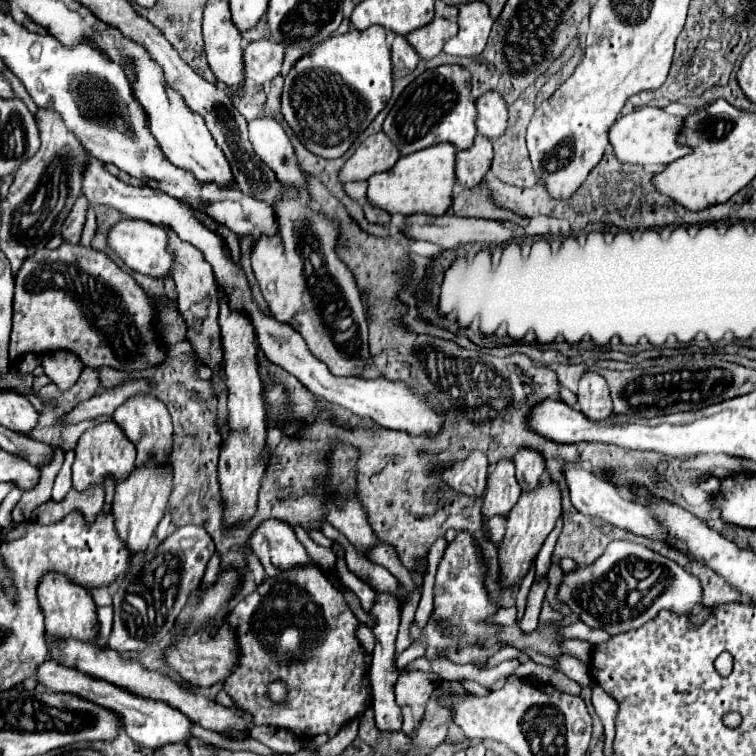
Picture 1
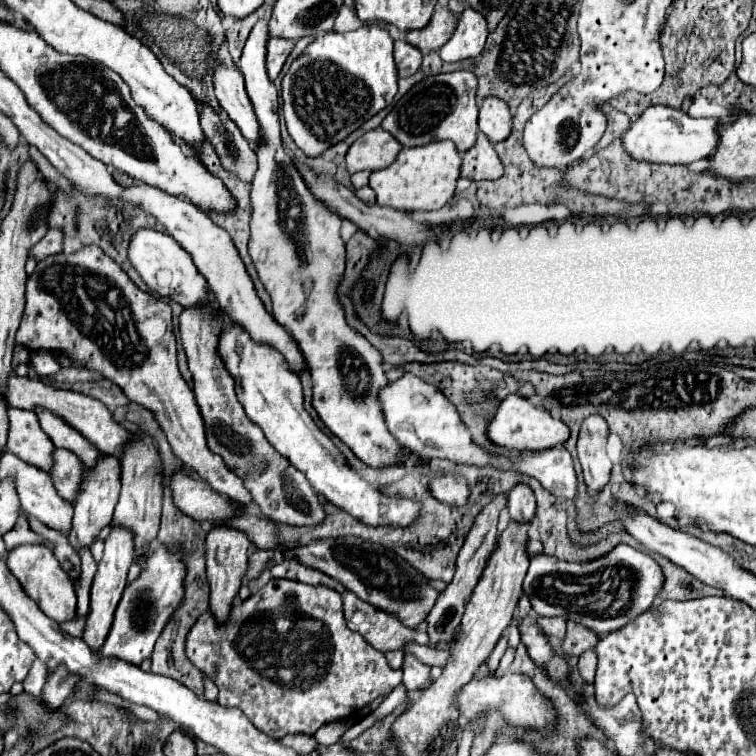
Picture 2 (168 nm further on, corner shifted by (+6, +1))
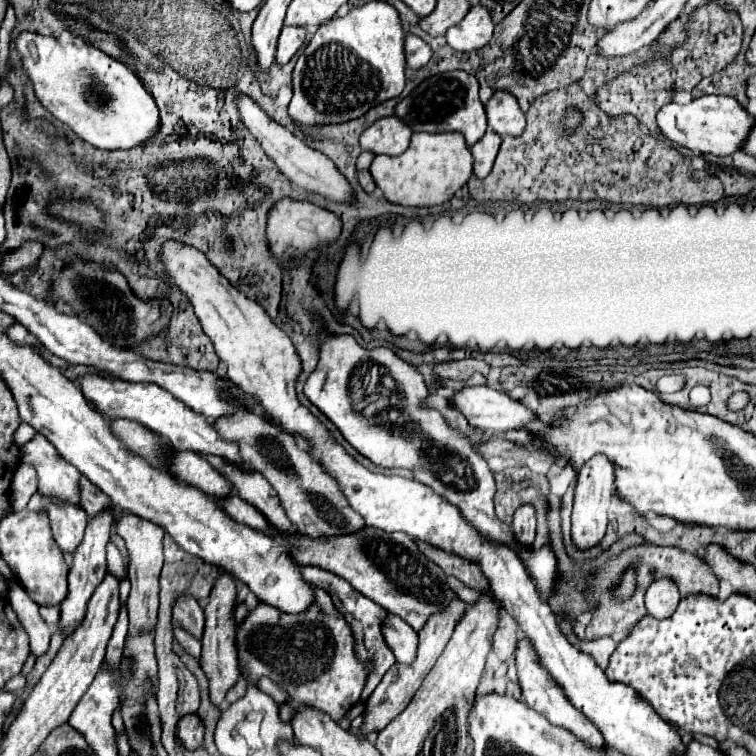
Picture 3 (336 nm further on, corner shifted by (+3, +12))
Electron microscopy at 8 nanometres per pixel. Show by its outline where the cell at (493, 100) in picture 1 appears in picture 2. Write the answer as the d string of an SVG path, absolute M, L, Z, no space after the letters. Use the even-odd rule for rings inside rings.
M485 97L479 105L479 129L489 137L489 141L499 143L509 137L511 131L511 111L509 105L495 97Z

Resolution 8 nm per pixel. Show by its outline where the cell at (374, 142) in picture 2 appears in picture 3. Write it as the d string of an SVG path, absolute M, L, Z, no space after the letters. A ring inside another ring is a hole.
M396 116L376 120L360 136L360 148L372 154L402 154L410 144L412 130Z

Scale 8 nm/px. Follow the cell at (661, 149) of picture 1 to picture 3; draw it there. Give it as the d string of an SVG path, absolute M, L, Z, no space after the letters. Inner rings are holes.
M702 96L688 104L670 102L658 110L658 128L674 144L700 154L728 156L740 150L742 140L746 140L748 128L752 128L754 118L744 112L744 108L730 96Z

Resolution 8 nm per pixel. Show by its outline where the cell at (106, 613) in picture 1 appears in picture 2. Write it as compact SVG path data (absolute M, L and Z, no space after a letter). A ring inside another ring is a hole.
M85 617L75 619L75 621L69 621L69 623L61 623L59 627L61 627L65 633L73 635L73 637L81 637L81 635L83 635L83 627L85 627Z

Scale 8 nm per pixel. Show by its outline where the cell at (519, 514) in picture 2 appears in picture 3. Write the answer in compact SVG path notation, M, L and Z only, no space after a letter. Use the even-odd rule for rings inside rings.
M532 504L518 506L512 522L512 530L516 540L532 546L534 544L534 532L536 532L536 510Z

